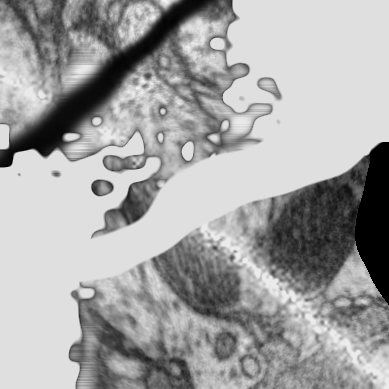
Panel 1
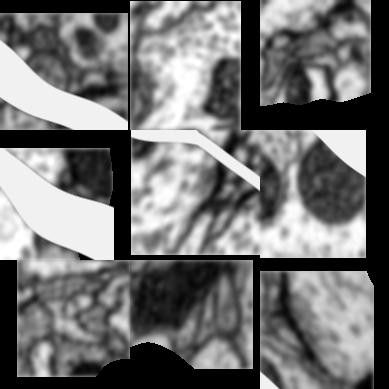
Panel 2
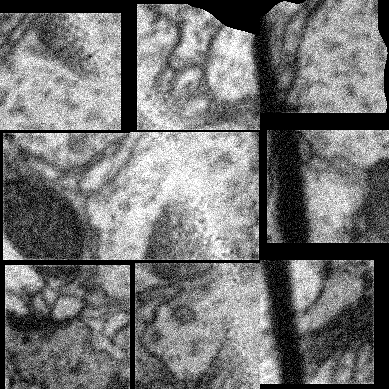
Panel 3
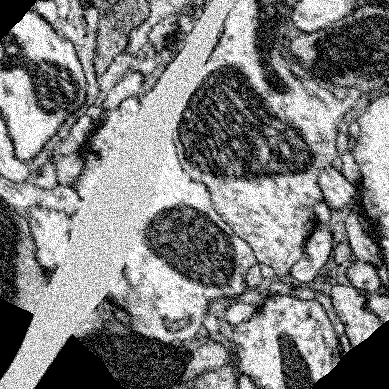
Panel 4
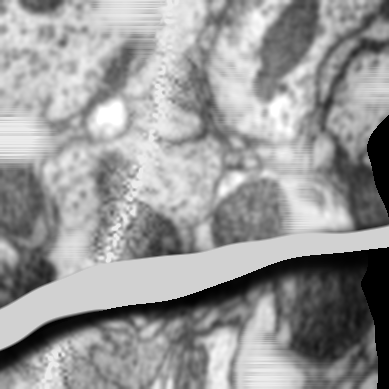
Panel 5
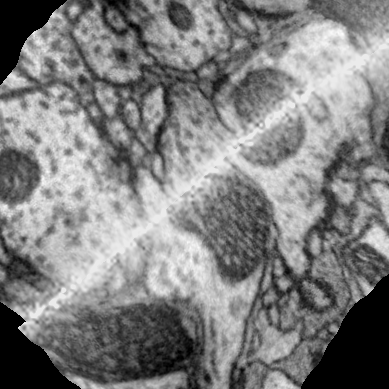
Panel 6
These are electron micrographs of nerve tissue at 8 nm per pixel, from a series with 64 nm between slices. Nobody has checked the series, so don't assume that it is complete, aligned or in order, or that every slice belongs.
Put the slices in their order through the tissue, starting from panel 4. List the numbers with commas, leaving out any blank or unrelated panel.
4, 5, 6, 2, 3, 1

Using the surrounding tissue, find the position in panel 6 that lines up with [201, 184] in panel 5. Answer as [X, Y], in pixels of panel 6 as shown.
[214, 126]

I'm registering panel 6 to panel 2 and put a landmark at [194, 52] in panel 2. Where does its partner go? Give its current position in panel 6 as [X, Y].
[178, 230]

